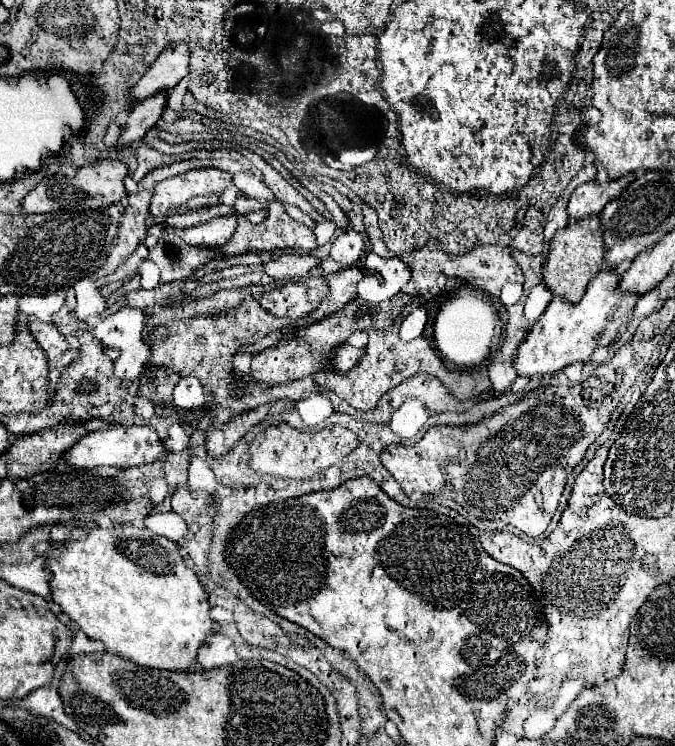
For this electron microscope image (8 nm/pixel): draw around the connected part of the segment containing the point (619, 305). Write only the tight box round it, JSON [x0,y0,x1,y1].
[513,267,639,377]

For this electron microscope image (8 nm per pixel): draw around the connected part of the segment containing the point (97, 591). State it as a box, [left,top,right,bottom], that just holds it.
[43,527,215,671]

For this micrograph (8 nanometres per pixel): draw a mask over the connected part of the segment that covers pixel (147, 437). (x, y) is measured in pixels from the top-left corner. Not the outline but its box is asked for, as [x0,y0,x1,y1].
[63,425,167,469]

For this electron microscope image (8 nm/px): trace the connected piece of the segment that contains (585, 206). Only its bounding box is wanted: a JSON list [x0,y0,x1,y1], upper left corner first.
[569,173,636,219]

